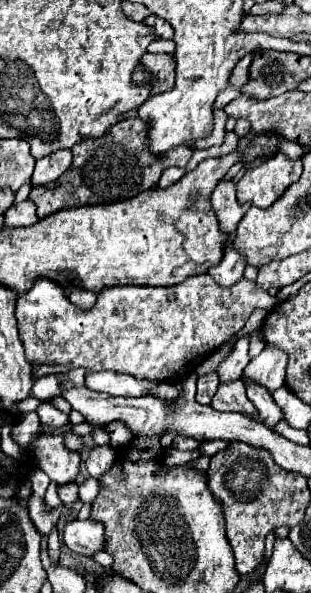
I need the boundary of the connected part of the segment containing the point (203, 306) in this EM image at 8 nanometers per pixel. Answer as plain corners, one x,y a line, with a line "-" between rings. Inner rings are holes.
198,274
186,278
182,284
170,288
148,288
148,286
110,286
100,290
96,304
90,310
82,310
72,304
64,288
50,278
36,278
32,288
20,294
16,304
18,330
30,364
58,364
70,368
86,368
88,374
100,370
124,372
136,378
150,380
178,380
180,376
194,372
214,350
218,350
230,336
244,328
254,308
270,308
276,298
266,290
256,290
254,282
242,280
238,286
220,288
210,274

